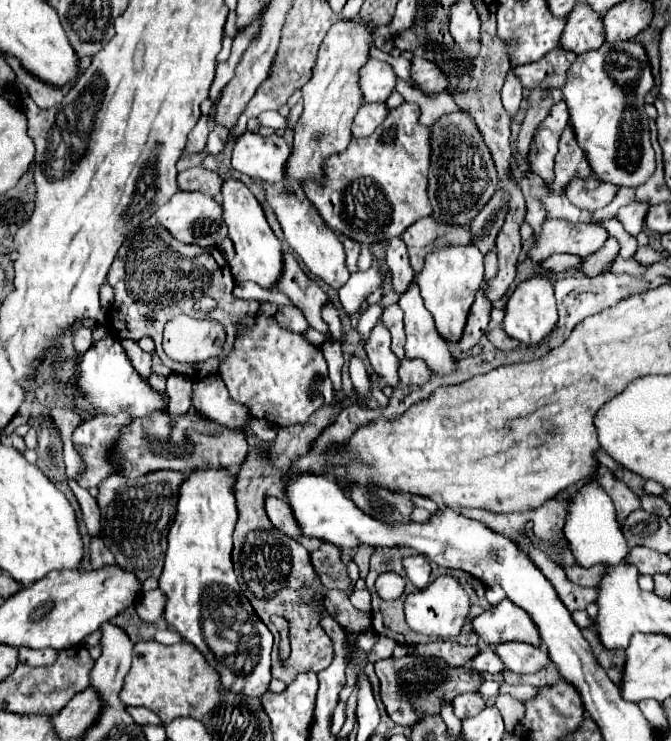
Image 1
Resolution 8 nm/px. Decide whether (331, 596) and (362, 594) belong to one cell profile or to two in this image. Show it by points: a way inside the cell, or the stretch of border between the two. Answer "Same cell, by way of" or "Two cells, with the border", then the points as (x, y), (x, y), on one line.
Two cells, with the border (349, 593), (349, 600), (352, 602), (352, 605), (356, 607), (356, 609), (359, 609), (360, 611), (363, 611), (364, 613), (370, 615)

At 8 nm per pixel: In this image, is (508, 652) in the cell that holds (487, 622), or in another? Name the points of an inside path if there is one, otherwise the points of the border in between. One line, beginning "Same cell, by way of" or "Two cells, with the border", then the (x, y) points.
Two cells, with the border (494, 649), (495, 646), (498, 646), (499, 644), (505, 642), (522, 642), (530, 645), (535, 645), (538, 647), (543, 646)

